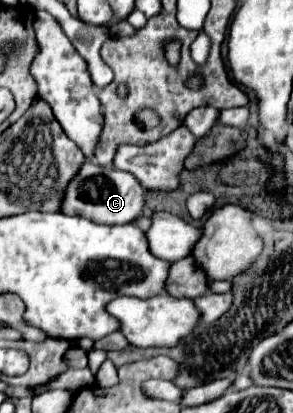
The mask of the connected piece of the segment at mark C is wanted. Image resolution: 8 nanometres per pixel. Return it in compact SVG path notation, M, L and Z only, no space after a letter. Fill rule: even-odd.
M94 162L82 164L80 172L70 182L62 204L64 214L82 216L98 224L130 224L142 214L142 208L144 208L144 188L130 172L98 166Z

